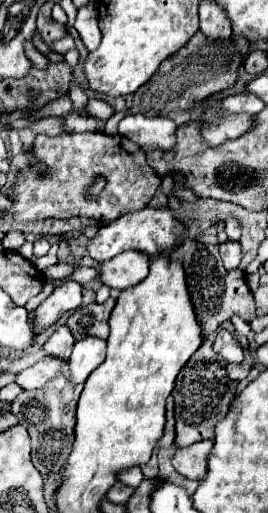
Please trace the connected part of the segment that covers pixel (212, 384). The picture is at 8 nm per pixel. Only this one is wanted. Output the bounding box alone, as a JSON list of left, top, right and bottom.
[173,338,251,446]

